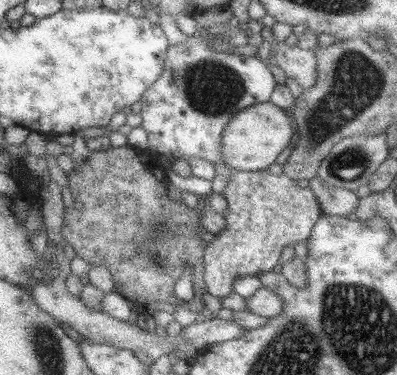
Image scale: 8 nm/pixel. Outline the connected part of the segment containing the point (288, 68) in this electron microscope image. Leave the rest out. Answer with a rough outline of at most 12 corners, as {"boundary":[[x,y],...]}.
{"boundary":[[270,28],[260,35],[276,64],[303,90],[315,82],[315,49],[277,44]]}

